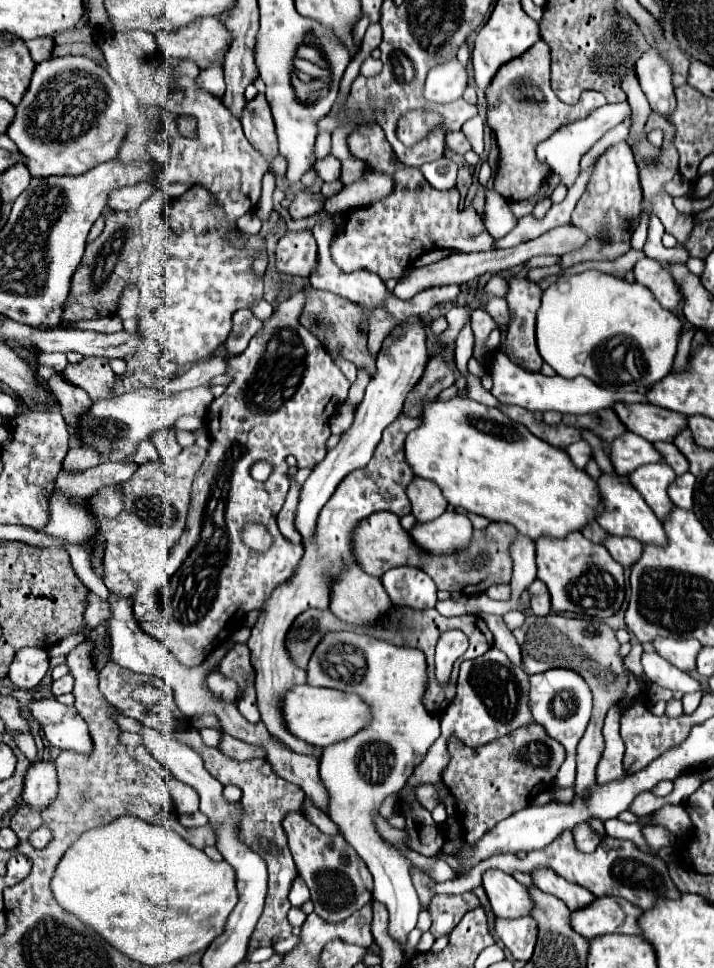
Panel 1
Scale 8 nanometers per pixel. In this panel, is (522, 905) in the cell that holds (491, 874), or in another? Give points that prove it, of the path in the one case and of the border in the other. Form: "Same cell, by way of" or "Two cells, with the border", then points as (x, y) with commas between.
Same cell, by way of (506, 891)

